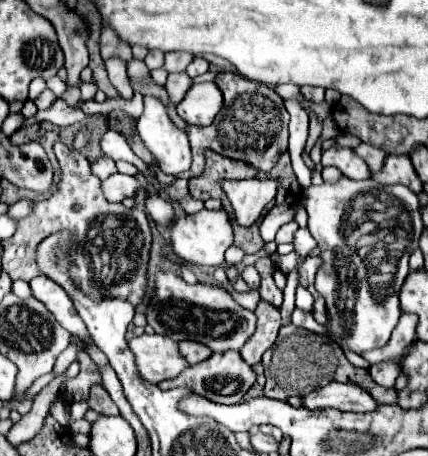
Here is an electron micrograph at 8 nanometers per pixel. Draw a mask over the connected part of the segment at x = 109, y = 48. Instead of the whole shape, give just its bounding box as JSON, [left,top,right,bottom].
[99,22,131,62]

